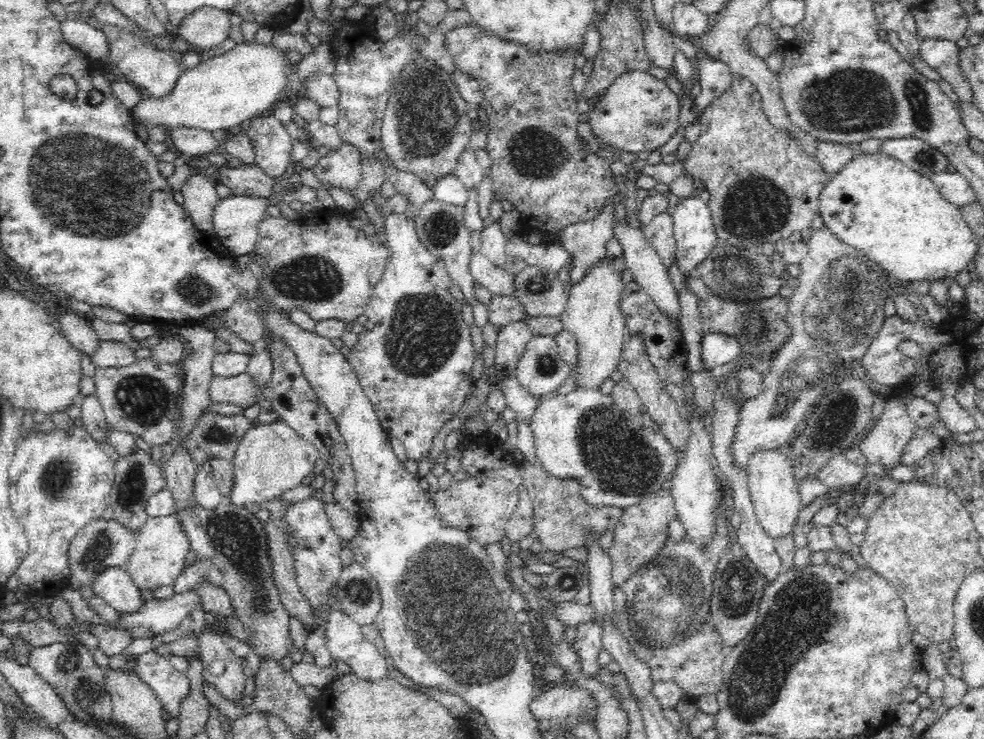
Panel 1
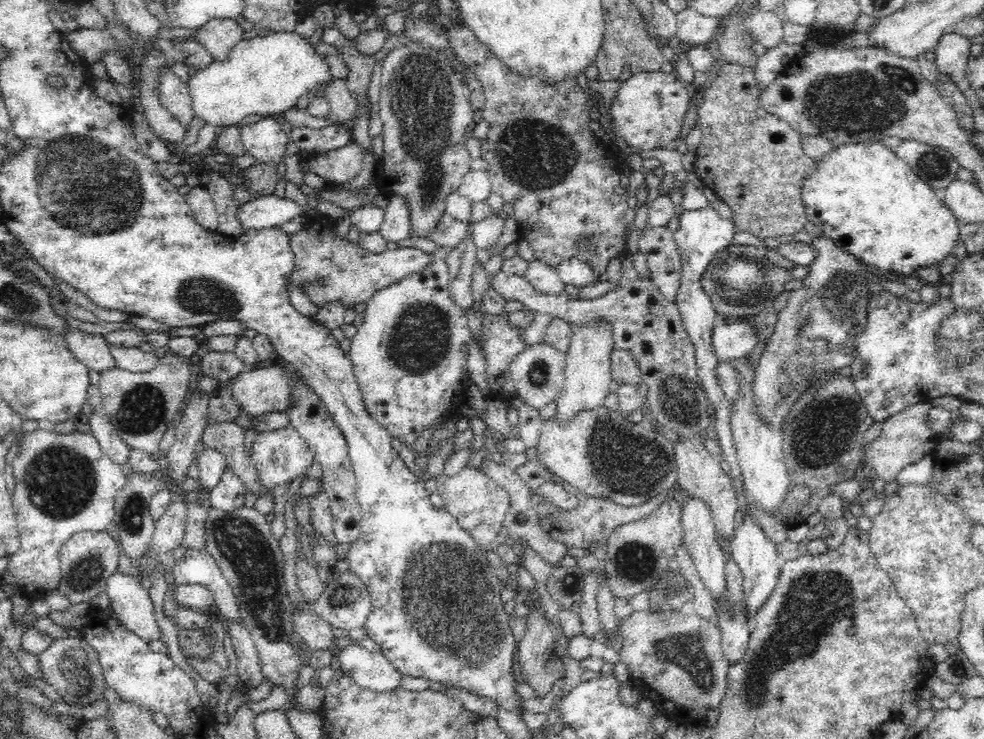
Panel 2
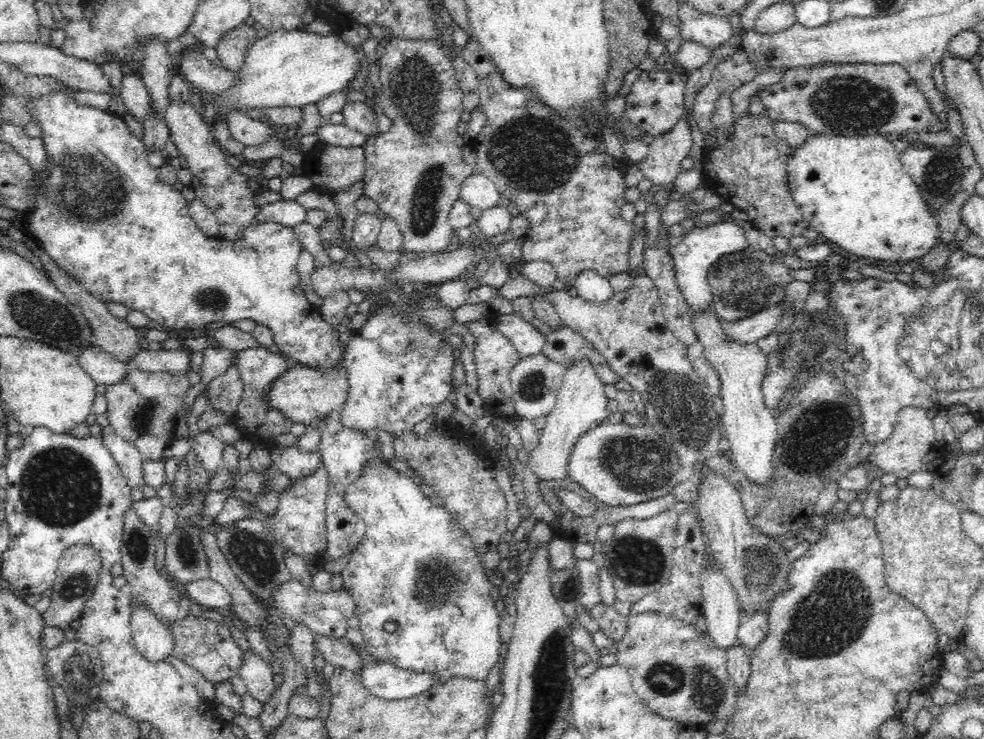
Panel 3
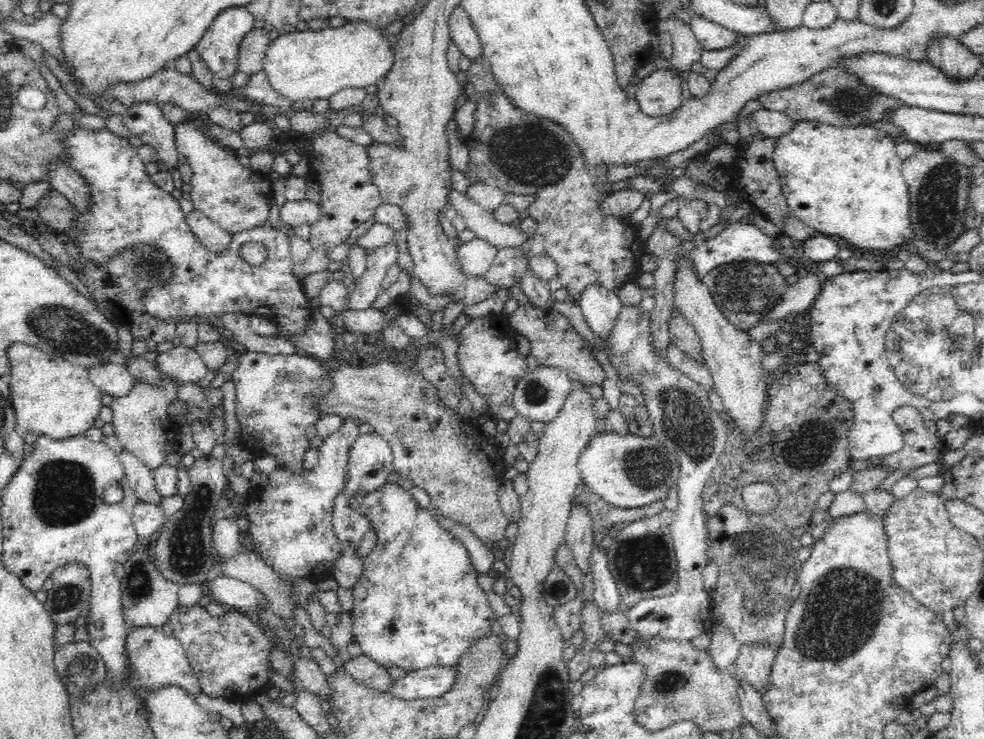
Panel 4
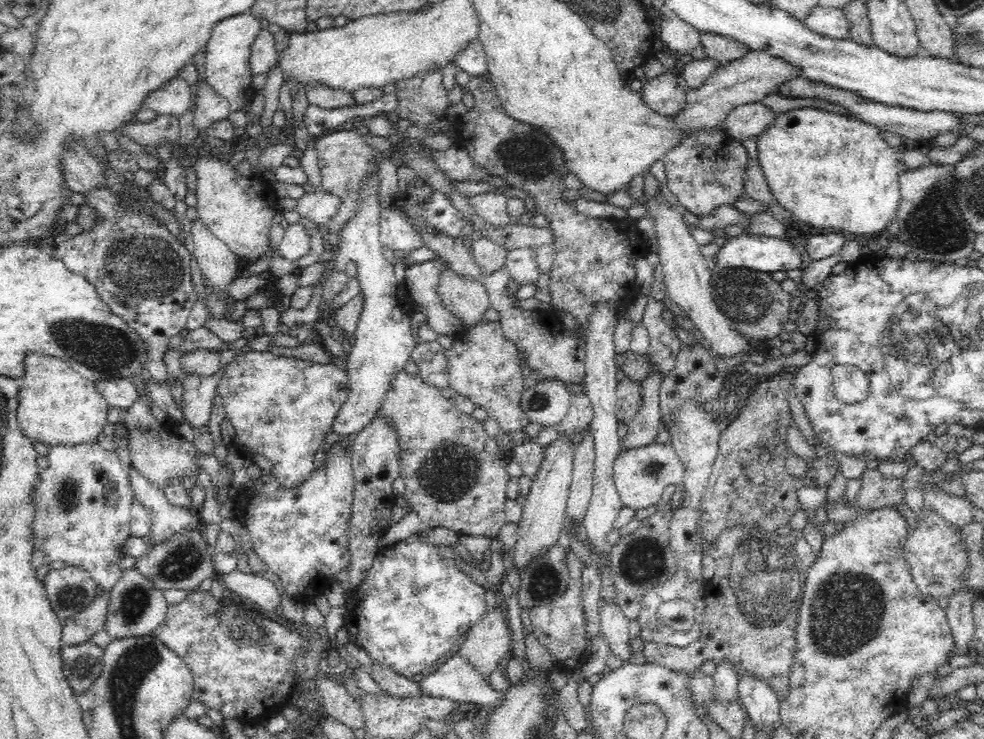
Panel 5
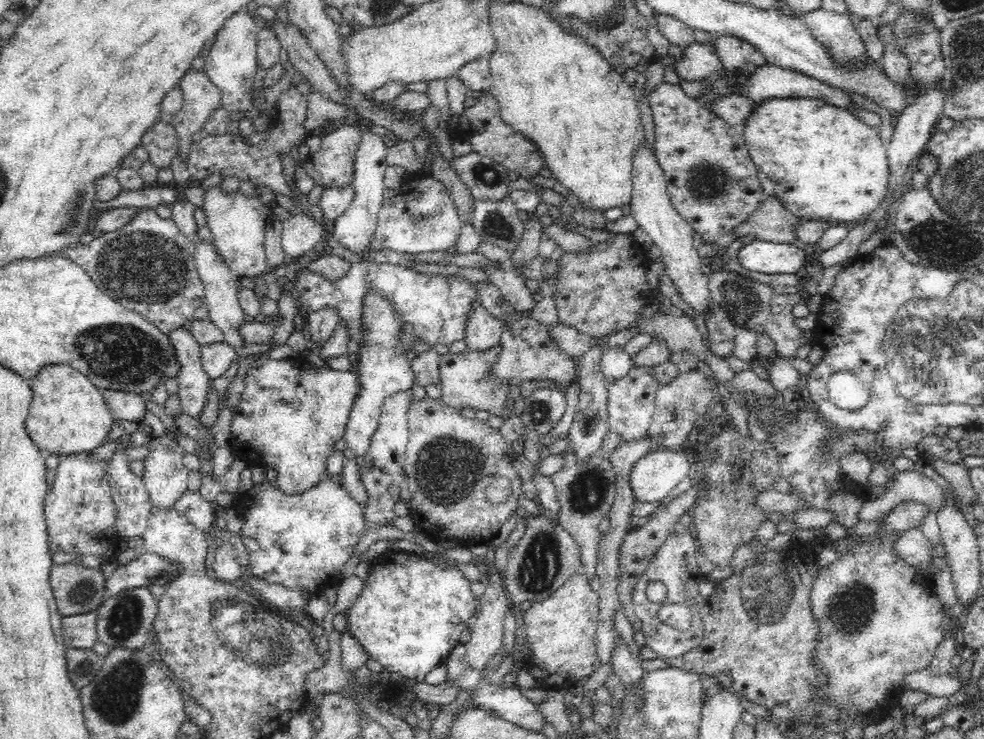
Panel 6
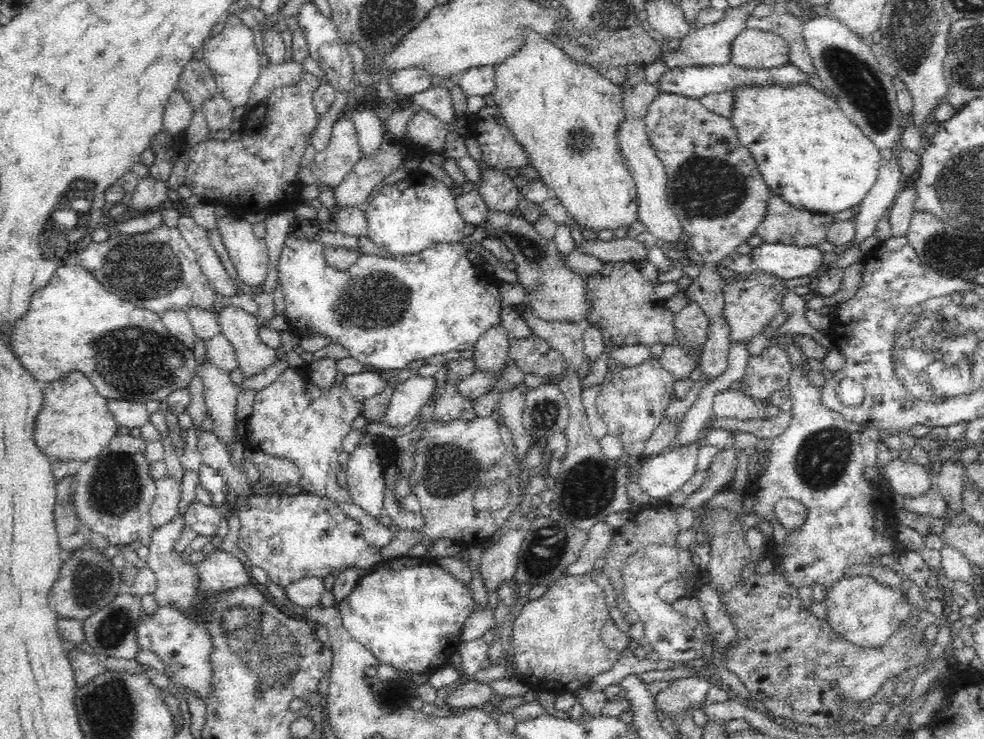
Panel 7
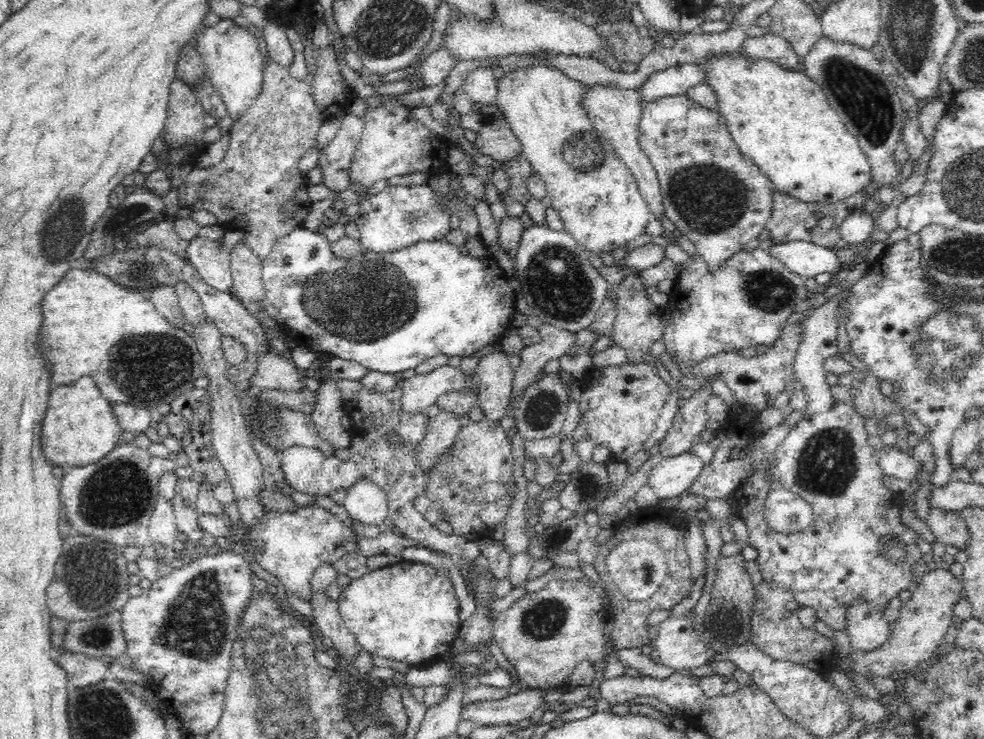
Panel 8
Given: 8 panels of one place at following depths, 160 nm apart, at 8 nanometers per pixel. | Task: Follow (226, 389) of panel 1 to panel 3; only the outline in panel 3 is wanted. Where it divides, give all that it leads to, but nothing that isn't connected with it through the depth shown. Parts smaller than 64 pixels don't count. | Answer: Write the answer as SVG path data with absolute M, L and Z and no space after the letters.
M294 363L288 372L284 372L278 380L274 380L274 384L265 394L265 401L270 408L279 410L292 422L310 425L314 419L329 415L339 406L345 405L350 391L347 372L343 365L330 371L320 371Z

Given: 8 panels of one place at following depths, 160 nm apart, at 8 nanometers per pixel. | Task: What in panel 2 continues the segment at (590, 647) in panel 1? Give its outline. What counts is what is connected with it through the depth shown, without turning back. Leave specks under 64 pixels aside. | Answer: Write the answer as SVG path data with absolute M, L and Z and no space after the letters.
M584 570L581 573L584 576L584 582L582 582L581 586L583 597L579 602L581 608L579 612L582 629L581 634L594 641L594 636L598 634L598 630L601 630L601 620L596 602L598 578L594 570Z

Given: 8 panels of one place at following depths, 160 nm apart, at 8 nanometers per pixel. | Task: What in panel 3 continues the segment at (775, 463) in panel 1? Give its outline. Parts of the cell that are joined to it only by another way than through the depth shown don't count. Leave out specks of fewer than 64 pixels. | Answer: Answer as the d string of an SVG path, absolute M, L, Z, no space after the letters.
M713 306L692 316L692 330L703 346L704 358L713 364L721 381L720 398L723 404L721 417L725 444L734 464L750 482L768 486L774 482L772 456L776 446L777 420L765 405L762 382L767 368L767 354L756 344L742 344L730 340L722 328L722 320L714 313Z

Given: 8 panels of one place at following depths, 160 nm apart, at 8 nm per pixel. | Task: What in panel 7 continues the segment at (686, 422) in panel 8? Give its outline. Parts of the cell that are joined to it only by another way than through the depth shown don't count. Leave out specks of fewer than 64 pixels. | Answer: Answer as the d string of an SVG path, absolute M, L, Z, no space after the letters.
M658 93L647 108L645 123L647 138L666 171L670 208L682 223L688 244L698 251L705 261L700 275L686 288L685 295L688 300L702 306L702 310L705 310L711 320L708 342L704 344L699 360L702 376L711 383L727 370L729 350L732 346L726 323L722 319L724 299L720 263L757 231L758 225L765 218L771 190L758 170L751 152L740 142L738 131L734 130L730 119L710 112L698 99L679 94Z

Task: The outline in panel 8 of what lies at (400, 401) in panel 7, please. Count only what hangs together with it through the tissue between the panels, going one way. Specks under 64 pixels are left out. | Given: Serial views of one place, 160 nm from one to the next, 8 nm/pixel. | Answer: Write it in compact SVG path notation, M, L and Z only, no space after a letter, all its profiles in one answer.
M440 365L427 374L416 373L403 381L401 404L404 409L413 413L424 412L444 394L472 386L470 376L466 378L460 374L458 368L446 365Z

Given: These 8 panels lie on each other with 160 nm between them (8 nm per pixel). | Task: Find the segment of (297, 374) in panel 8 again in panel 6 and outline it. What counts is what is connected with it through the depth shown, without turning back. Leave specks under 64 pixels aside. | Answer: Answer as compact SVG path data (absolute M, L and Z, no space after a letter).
M200 241L198 244L194 244L194 249L196 249L195 264L197 265L197 272L204 286L204 306L208 309L208 321L214 323L223 332L224 340L230 344L230 346L238 348L248 343L245 342L245 339L242 338L239 333L240 326L249 319L244 311L242 311L239 300L238 278L231 273L230 268L227 266L214 244Z

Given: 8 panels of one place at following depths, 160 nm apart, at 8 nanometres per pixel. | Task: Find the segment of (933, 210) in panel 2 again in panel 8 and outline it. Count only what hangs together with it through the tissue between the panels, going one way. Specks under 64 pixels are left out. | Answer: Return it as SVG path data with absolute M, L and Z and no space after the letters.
M740 50L728 53L708 53L701 62L703 82L714 90L716 106L726 121L728 130L743 155L746 155L773 184L773 190L783 192L802 202L832 204L864 190L870 182L870 166L858 139L846 128L832 108L821 86L805 72L782 68L772 60L745 56Z

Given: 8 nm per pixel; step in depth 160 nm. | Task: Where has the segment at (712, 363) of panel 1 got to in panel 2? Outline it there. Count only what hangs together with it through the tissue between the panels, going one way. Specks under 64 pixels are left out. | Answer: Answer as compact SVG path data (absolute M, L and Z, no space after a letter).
M717 315L714 320L711 347L719 362L747 356L758 342L758 333L748 321L725 320Z

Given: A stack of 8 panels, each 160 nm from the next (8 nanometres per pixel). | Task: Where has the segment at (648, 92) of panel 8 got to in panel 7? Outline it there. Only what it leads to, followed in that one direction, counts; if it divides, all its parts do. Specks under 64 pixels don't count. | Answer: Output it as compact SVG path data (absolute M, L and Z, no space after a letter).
M728 63L722 66L686 66L686 68L668 69L660 82L656 84L658 93L670 93L687 96L688 98L700 98L706 94L731 92L732 89L743 83L756 83L756 85L767 85L768 83L799 83L808 82L808 73L792 63L776 68L749 69Z

